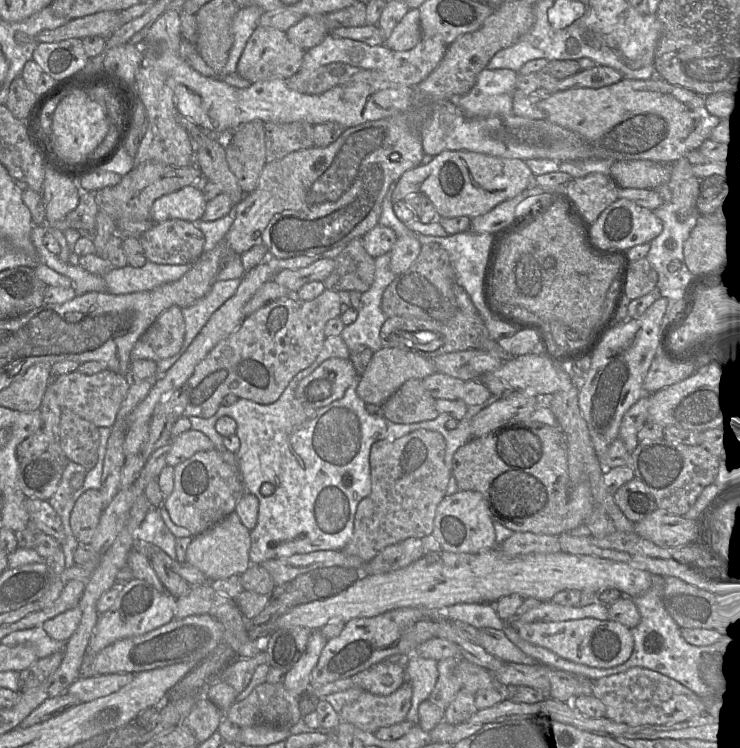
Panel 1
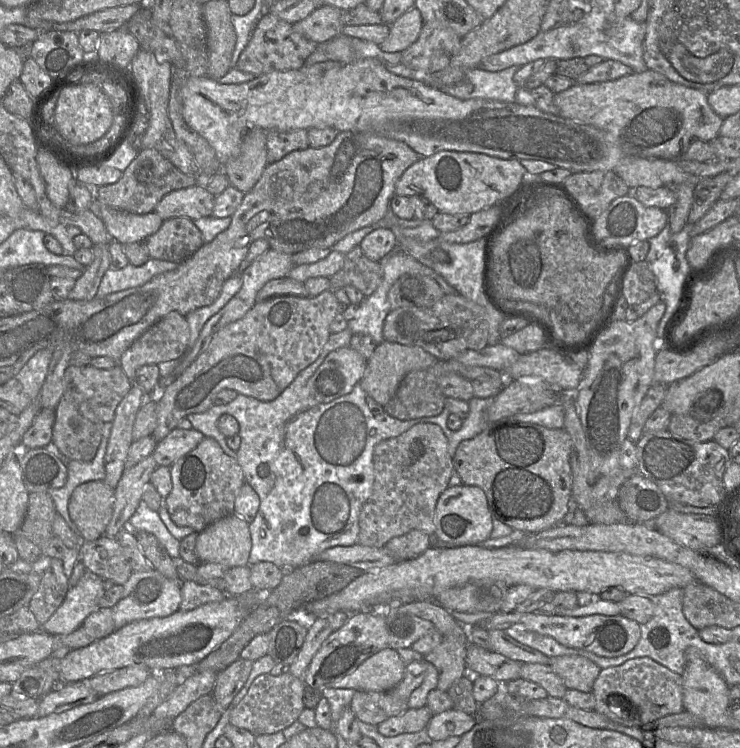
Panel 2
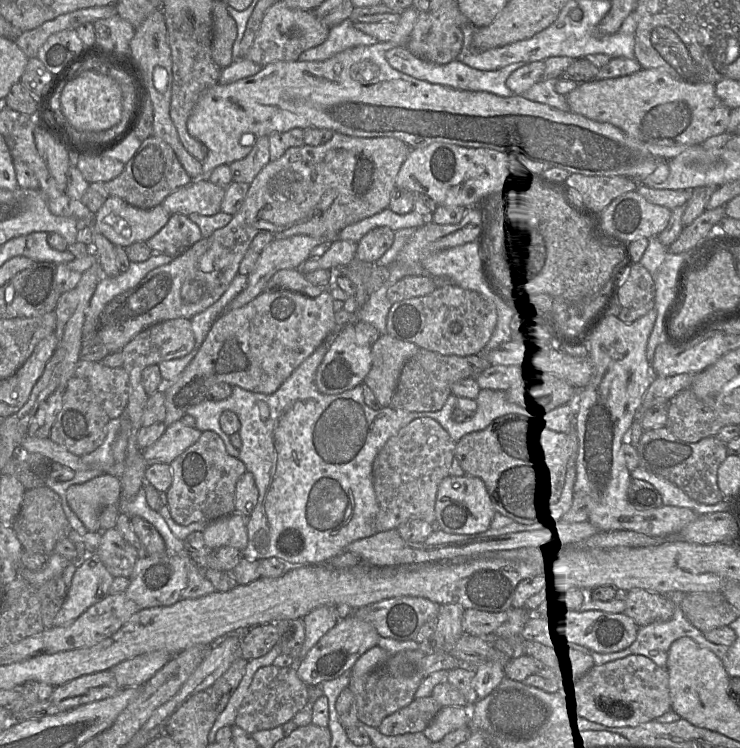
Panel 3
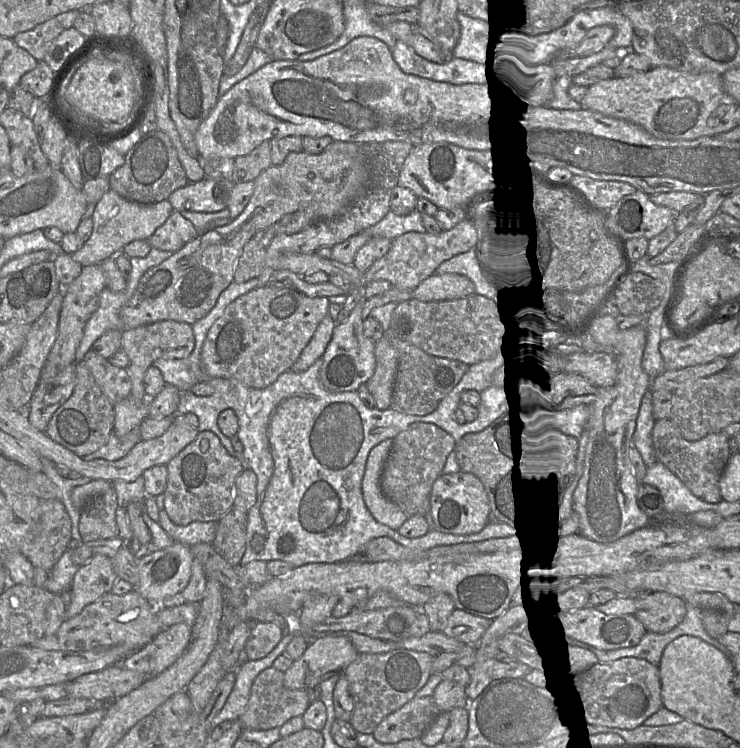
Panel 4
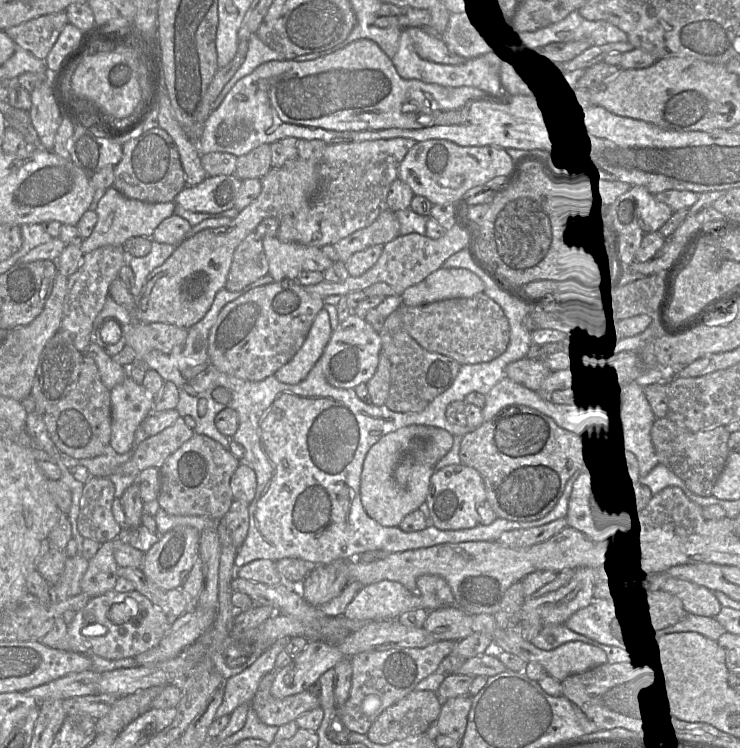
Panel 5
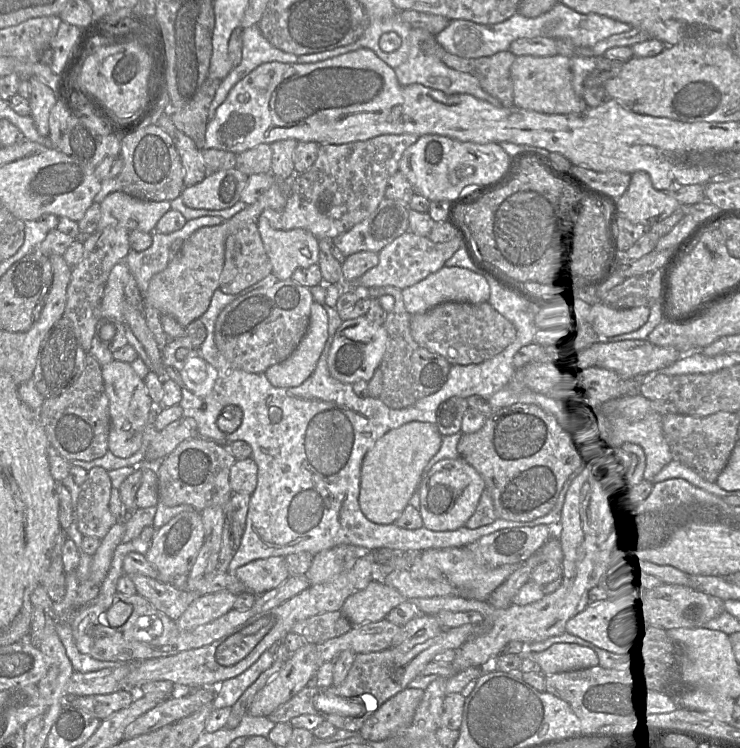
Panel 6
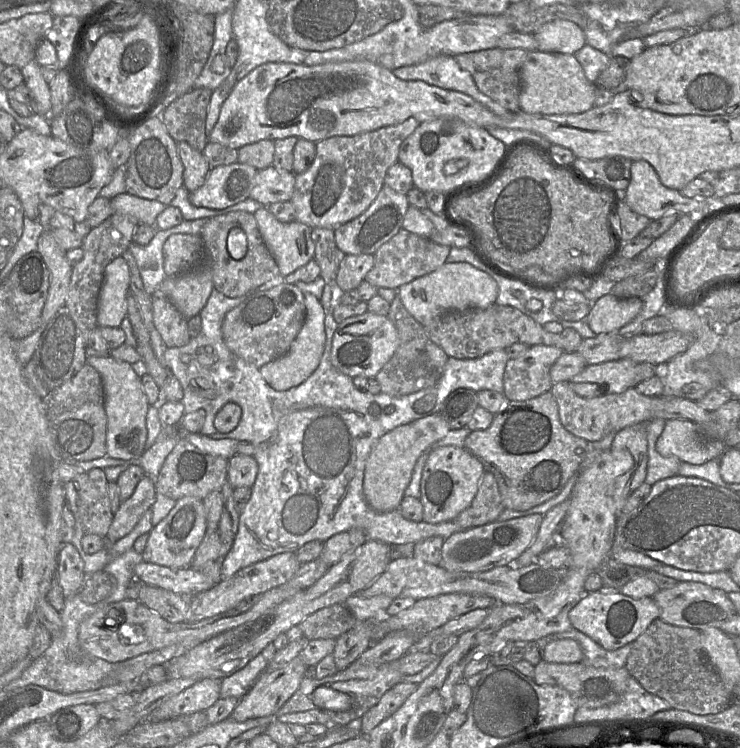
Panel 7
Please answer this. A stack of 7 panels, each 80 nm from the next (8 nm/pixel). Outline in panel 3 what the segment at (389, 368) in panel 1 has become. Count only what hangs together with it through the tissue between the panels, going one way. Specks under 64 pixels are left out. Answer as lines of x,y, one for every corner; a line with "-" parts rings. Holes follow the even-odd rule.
383,334
372,345
372,363
363,384
373,392
381,408
389,407
404,364
420,349

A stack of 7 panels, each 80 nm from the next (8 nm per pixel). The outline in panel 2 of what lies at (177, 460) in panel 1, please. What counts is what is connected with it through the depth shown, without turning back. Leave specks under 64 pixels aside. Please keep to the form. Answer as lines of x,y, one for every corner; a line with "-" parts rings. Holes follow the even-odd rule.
174,428
164,439
157,442
152,453
158,466
171,466
179,458
193,450
205,436
195,429

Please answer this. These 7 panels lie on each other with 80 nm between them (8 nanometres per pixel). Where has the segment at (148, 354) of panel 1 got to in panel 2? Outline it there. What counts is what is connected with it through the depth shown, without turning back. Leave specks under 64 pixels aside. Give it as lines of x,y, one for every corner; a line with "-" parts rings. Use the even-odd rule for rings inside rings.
171,311
155,322
122,354
118,365
132,385
136,371
147,364
156,364
183,357
188,350
190,330
182,314

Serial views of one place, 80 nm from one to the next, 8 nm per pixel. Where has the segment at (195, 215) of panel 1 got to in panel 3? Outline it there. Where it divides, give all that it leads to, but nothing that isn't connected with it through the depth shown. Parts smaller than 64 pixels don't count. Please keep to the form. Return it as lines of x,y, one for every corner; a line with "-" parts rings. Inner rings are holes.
192,180
170,193
161,203
172,214
212,216
220,212
225,188
208,180

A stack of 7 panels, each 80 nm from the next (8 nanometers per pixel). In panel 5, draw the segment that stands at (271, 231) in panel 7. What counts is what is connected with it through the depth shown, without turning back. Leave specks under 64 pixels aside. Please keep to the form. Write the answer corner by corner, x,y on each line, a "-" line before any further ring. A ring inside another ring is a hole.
277,236
263,237
263,246
269,262
269,274
274,281
296,281
301,272
324,272
335,262
321,248
281,241

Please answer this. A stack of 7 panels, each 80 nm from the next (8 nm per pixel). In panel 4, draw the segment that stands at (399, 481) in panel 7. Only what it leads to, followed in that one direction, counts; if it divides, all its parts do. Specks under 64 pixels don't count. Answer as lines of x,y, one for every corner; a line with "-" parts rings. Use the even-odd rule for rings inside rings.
386,439
371,449
362,480
362,494
372,516
380,523
398,531
409,516
384,495
380,485
382,470
392,442
392,439

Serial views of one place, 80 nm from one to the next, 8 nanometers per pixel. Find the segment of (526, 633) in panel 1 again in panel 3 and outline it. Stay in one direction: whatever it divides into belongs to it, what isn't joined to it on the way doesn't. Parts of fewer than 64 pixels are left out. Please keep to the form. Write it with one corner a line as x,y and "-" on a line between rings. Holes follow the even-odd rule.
588,610
580,614
573,611
555,614
529,611
529,618
540,621
541,629
554,637
568,643
579,644
598,653
612,653
628,648
636,640
639,626
624,613
605,613
603,611

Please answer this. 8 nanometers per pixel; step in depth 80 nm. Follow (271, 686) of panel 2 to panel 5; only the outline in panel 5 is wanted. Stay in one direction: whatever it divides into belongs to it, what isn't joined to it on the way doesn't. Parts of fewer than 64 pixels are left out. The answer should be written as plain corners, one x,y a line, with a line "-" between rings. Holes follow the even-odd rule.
275,671
262,677
251,701
251,709
264,724
281,726
320,706
319,698
308,690
282,699
274,698
270,693
274,677

